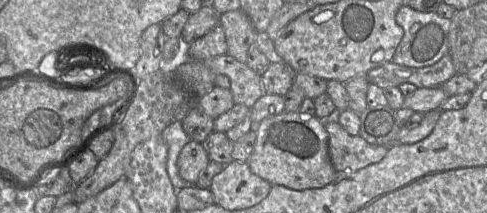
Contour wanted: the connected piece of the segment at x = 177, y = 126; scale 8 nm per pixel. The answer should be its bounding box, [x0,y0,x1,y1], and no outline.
[162,121,191,190]

